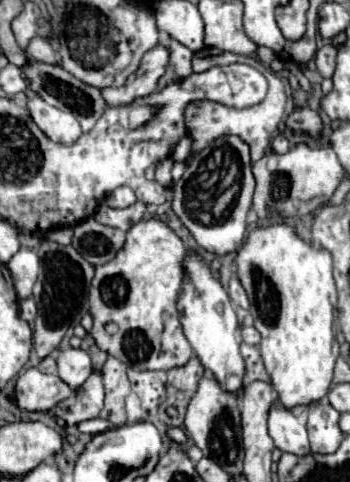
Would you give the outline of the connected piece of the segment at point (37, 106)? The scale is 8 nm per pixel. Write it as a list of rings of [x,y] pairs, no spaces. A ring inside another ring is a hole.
[[[27,94],[27,108],[43,134],[57,144],[75,144],[81,136],[81,126],[72,110],[59,110],[45,104],[37,94]]]

